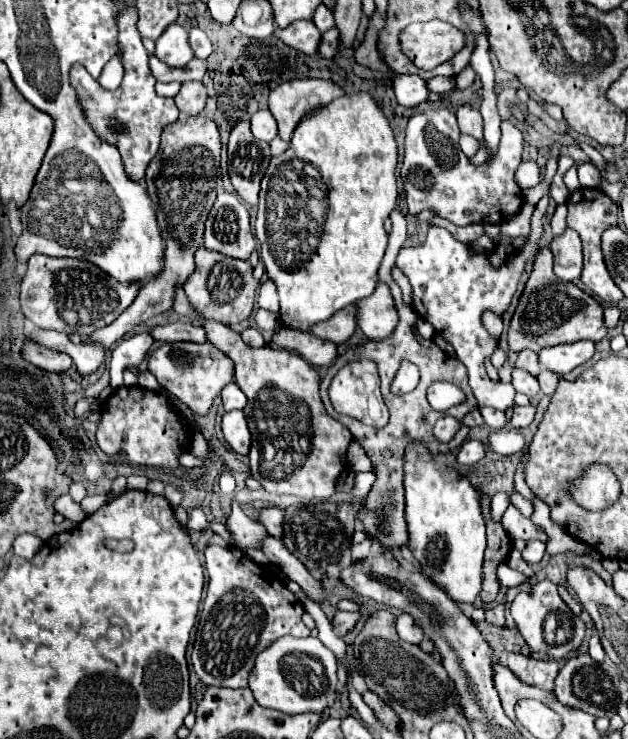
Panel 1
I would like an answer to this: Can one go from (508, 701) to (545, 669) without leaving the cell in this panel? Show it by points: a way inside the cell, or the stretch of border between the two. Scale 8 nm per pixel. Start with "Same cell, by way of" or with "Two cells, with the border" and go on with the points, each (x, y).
Two cells, with the border (503, 662), (525, 684), (542, 688), (549, 692)

